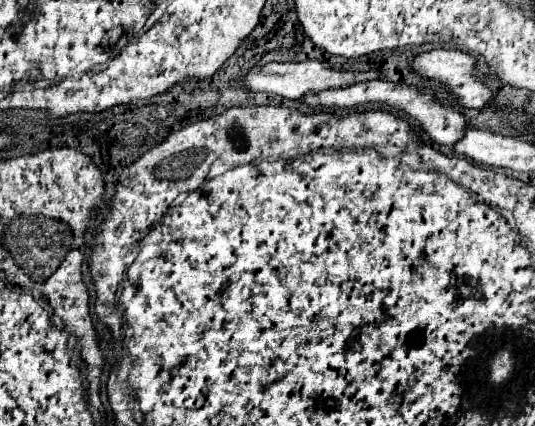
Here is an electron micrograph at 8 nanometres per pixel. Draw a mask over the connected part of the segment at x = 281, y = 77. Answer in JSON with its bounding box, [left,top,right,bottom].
[242,60,384,100]

